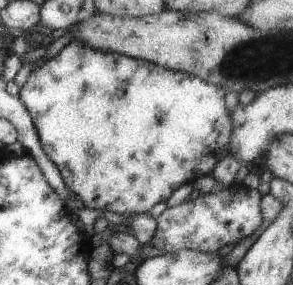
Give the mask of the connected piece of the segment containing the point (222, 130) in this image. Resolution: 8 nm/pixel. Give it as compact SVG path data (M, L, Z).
M74 38L54 58L42 64L40 68L31 71L26 84L20 89L18 95L25 110L30 113L46 156L57 166L57 170L62 175L62 180L70 192L81 198L86 207L92 207L102 212L109 210L128 216L148 213L158 202L166 202L172 192L182 184L192 183L198 177L206 174L210 175L220 159L228 155L234 156L231 152L233 120L224 101L226 94L227 90L223 86L203 81L197 76L167 69L142 59L91 49Z

